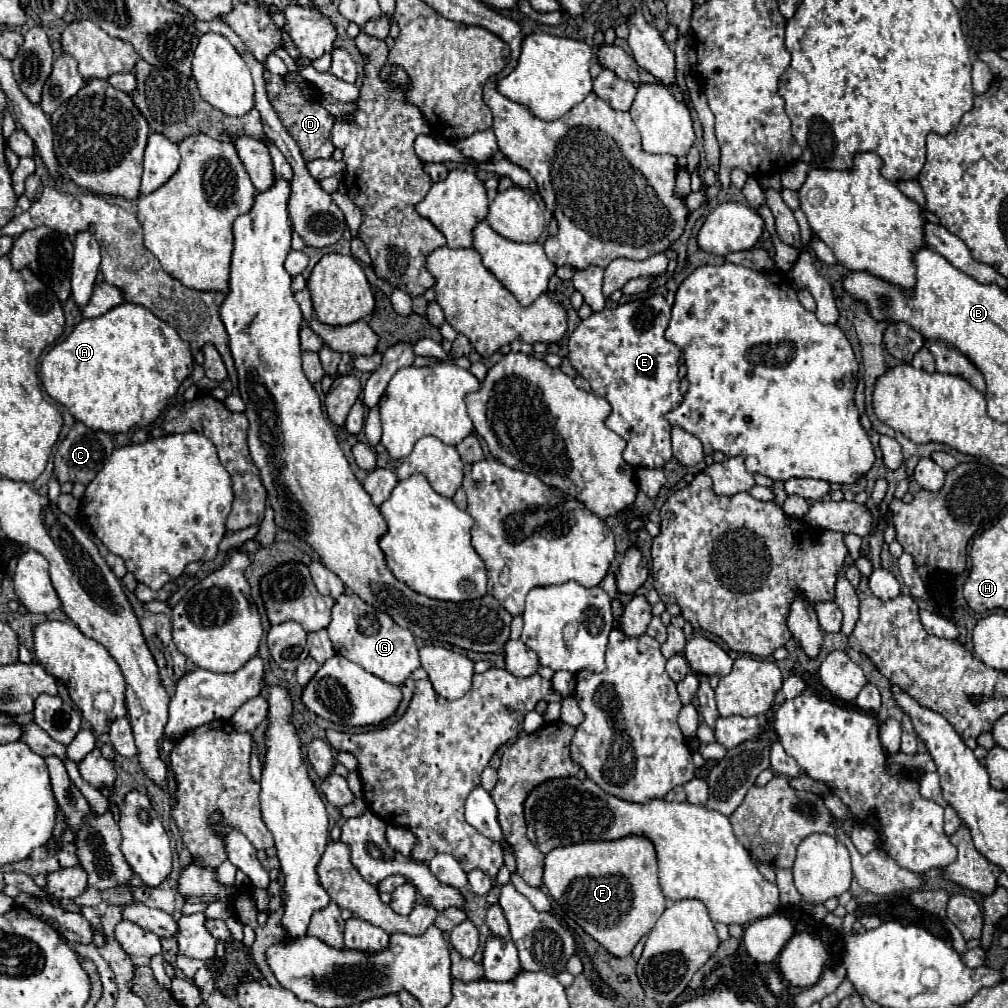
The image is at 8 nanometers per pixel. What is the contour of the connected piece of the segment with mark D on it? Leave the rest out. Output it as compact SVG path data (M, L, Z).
M301 71L287 73L285 77L283 75L267 73L265 83L267 83L265 87L267 87L267 95L269 95L269 101L271 101L273 109L277 111L279 119L287 127L289 135L297 141L305 161L313 161L313 159L319 159L319 157L321 159L329 159L333 155L333 151L335 151L335 147L331 143L331 129L333 129L335 117L319 101L307 99L303 95L301 85L305 85L305 79L303 79Z

